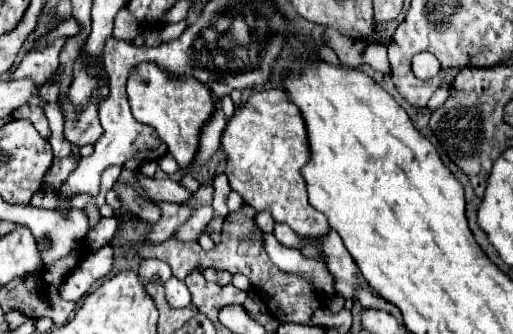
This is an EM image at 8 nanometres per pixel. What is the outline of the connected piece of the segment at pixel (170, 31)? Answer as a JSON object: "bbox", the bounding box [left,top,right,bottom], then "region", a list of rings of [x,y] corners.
{"bbox":[159,21,185,41],"region":[[[179,21],[179,23],[167,23],[163,27],[159,27],[159,35],[161,35],[161,41],[171,41],[171,39],[177,39],[183,31],[185,31],[185,23]]]}

